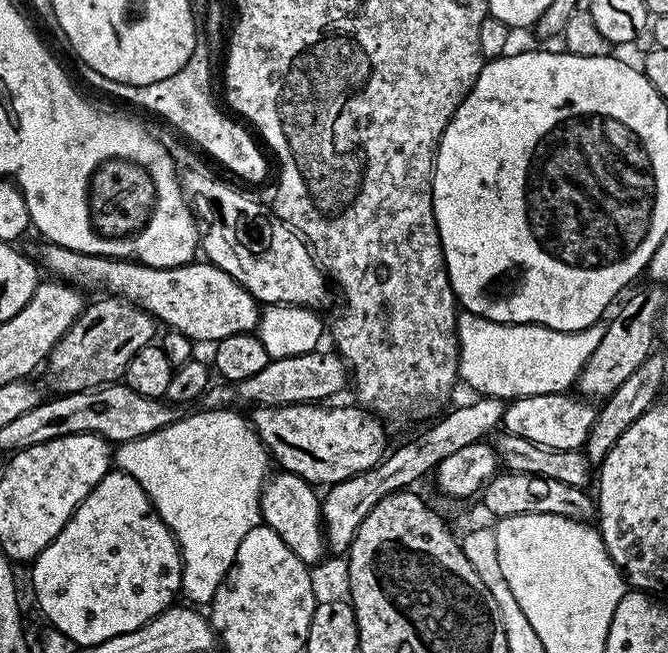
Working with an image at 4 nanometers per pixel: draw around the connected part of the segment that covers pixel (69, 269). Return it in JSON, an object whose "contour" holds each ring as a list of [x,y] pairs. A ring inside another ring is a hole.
{"contour":[[[45,243],[40,252],[39,263],[49,268],[51,275],[61,282],[67,282],[81,290],[87,288],[105,288],[105,293],[118,296],[122,300],[130,300],[149,312],[161,325],[171,331],[186,335],[193,342],[209,340],[215,342],[222,338],[230,338],[230,334],[243,332],[255,333],[260,322],[261,305],[230,274],[226,274],[218,266],[207,262],[183,264],[177,268],[155,268],[145,264],[137,264],[135,260],[115,260],[113,256],[95,256],[82,254],[78,250],[70,250],[66,246]]]}

